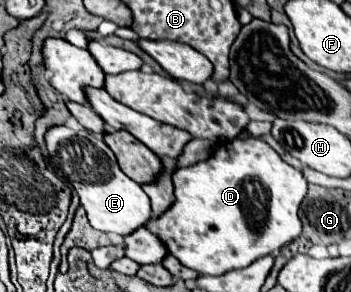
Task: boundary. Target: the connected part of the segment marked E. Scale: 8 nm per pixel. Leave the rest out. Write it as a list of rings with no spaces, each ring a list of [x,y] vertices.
[[[55,126],[47,132],[47,152],[53,172],[63,178],[65,184],[77,190],[81,206],[85,208],[95,230],[127,236],[149,222],[151,202],[147,194],[137,182],[123,174],[123,170],[117,166],[115,154],[103,142],[101,134],[93,134],[85,128],[73,130],[67,126]]]

